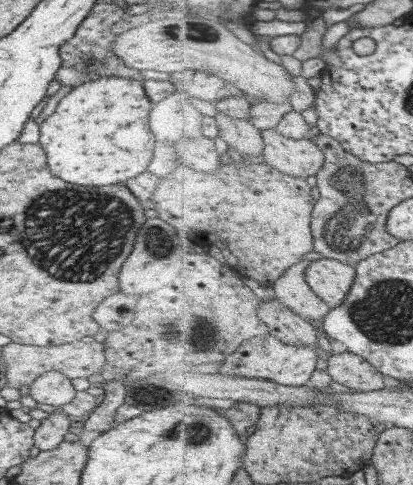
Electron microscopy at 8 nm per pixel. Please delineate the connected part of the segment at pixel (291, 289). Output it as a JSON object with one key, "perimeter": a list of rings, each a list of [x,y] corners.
{"perimeter":[[[307,260],[294,264],[276,280],[273,289],[275,297],[285,306],[289,306],[293,312],[303,316],[303,319],[308,322],[321,321],[332,308],[315,294],[315,290],[307,282],[306,270],[309,265]]]}

